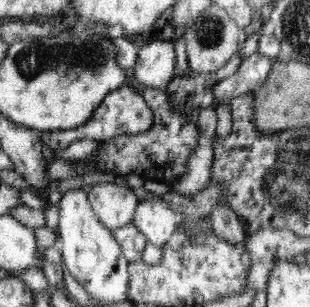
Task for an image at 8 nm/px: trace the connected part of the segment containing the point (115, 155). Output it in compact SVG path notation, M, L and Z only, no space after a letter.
M144 87L140 90L140 93L144 96L145 102L152 108L152 128L144 133L136 135L124 134L106 141L100 141L97 150L91 156L84 158L82 164L88 166L90 172L113 172L121 176L138 174L149 181L168 182L172 190L172 185L175 184L179 178L185 176L185 170L189 170L189 167L187 167L187 164L189 164L189 156L193 148L197 148L201 131L199 131L197 122L193 123L190 115L171 107L171 101L169 101L169 95L167 95L165 89Z

